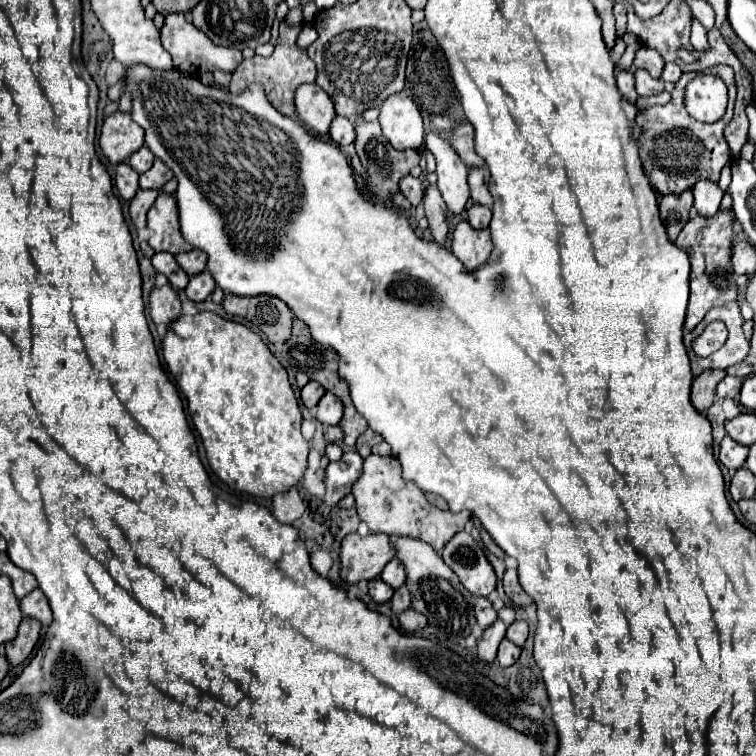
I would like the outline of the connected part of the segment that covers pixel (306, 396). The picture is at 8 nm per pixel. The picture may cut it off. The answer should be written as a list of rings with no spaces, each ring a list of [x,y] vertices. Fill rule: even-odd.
[[[308,382],[304,388],[302,388],[302,402],[304,402],[304,406],[308,408],[308,410],[312,410],[318,402],[320,402],[320,398],[324,396],[324,388],[318,384],[318,382]]]

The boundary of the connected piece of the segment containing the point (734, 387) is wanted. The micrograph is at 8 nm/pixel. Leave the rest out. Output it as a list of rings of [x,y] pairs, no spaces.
[[[726,376],[726,378],[722,380],[722,384],[718,384],[716,394],[718,394],[720,398],[738,398],[740,388],[742,388],[742,380],[740,380],[740,378]]]

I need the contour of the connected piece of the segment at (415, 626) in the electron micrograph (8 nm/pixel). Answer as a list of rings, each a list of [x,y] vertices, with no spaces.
[[[408,608],[408,610],[404,610],[404,612],[400,614],[400,626],[402,626],[406,632],[416,634],[416,632],[420,632],[426,624],[428,624],[426,616],[422,616],[420,612],[416,612],[416,610],[412,610],[412,608]]]

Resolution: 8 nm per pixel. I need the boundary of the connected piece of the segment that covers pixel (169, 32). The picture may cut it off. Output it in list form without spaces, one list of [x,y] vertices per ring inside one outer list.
[[[170,12],[170,16],[166,14],[164,26],[162,26],[160,34],[162,34],[162,46],[164,46],[164,50],[174,60],[174,68],[178,68],[178,70],[182,70],[182,72],[186,72],[190,76],[198,78],[200,74],[214,72],[214,70],[234,72],[236,66],[242,62],[242,52],[240,50],[214,46],[204,32],[200,32],[198,28],[194,28],[194,24],[186,18],[184,12]]]

